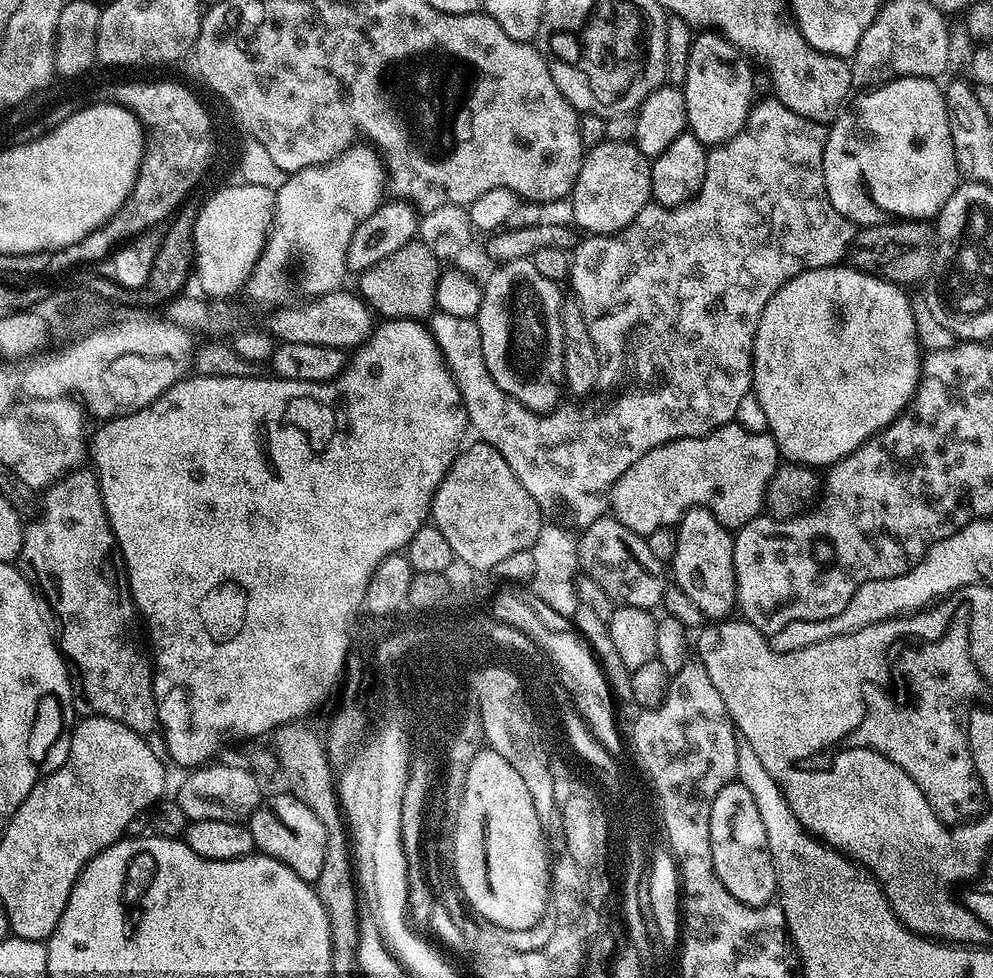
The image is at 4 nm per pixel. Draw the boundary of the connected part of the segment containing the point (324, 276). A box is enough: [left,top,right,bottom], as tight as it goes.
[246,142,386,306]

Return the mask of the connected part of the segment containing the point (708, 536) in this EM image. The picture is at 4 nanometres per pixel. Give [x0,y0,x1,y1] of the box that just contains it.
[670,508,737,621]

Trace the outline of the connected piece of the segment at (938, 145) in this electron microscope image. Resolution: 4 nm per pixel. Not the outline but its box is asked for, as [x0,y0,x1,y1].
[824,76,961,225]

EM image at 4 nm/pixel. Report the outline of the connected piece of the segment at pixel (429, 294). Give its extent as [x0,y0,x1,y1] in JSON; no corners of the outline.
[358,239,442,320]

